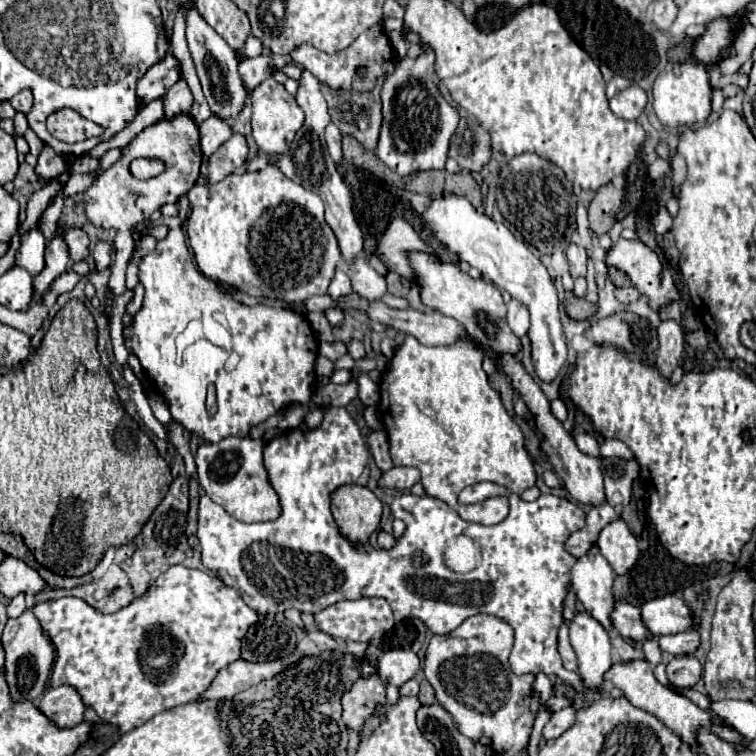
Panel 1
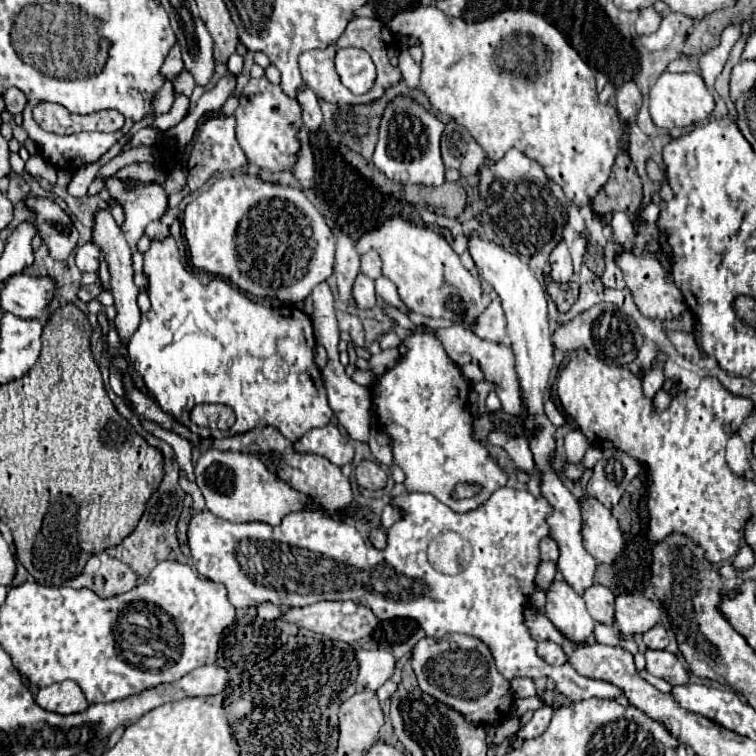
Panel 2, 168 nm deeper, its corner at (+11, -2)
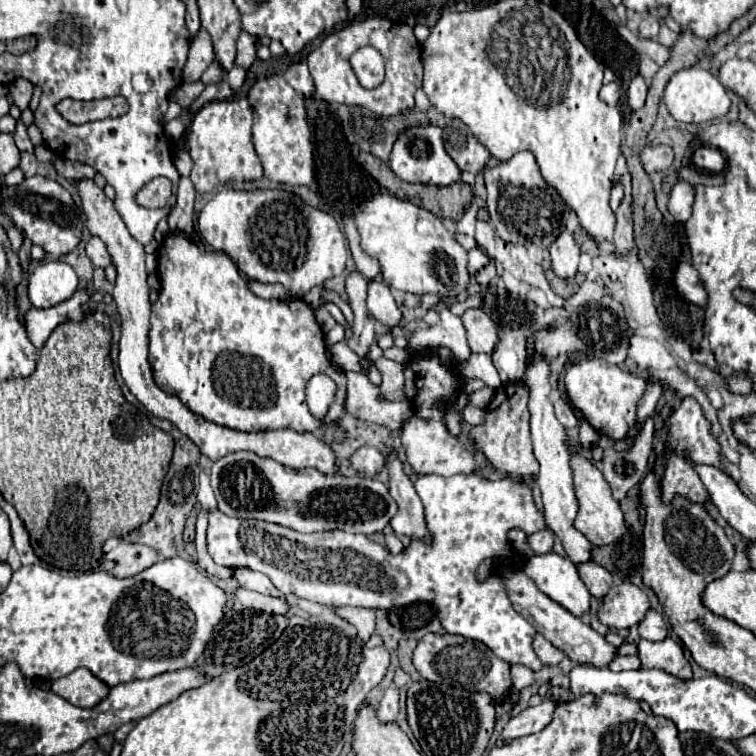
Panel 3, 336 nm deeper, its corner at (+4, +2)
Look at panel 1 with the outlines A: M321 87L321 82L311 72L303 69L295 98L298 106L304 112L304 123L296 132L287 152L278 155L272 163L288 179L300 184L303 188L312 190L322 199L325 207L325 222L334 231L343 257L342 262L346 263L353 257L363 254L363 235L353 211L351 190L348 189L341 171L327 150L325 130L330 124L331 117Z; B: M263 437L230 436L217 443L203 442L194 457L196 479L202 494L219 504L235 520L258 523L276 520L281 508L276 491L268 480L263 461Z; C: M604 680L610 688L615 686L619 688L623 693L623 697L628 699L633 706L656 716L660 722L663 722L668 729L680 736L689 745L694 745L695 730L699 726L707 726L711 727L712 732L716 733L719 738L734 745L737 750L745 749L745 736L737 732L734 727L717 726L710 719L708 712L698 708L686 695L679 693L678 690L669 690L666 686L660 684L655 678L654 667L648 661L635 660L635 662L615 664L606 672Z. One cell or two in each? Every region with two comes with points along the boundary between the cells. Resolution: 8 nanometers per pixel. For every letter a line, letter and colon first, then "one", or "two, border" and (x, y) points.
A: one
B: one
C: one

